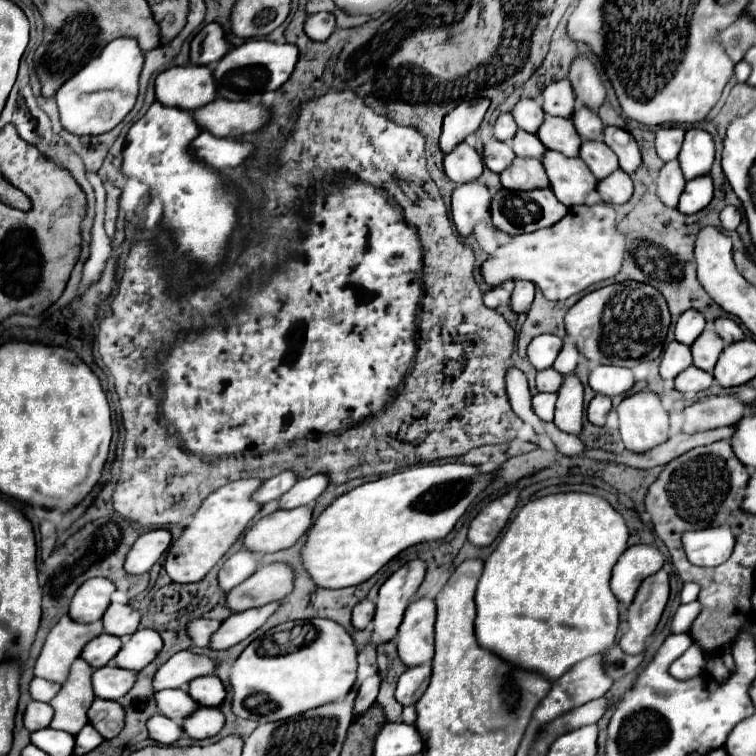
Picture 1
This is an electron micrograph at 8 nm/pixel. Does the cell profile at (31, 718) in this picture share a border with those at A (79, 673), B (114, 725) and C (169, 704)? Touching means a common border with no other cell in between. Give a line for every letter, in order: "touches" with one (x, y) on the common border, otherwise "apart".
A: touches (51, 714)
B: apart
C: apart

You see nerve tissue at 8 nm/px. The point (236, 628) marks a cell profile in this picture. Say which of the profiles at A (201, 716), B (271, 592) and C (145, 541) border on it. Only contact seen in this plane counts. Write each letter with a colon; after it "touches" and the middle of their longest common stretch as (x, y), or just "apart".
A: apart
B: touches (257, 606)
C: apart

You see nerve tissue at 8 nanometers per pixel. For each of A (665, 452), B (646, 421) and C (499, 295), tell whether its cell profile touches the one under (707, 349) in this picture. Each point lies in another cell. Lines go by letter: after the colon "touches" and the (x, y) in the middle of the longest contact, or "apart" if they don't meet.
A: apart
B: apart
C: apart

